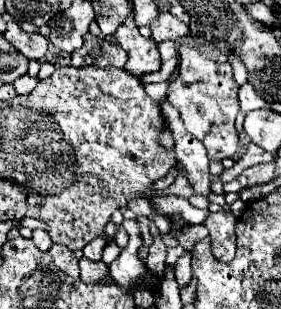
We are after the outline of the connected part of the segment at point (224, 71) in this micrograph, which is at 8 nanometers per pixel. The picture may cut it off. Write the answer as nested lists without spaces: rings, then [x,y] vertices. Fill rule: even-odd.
[[[182,45],[180,53],[180,75],[168,87],[168,101],[180,113],[180,119],[188,133],[200,139],[208,151],[212,163],[222,163],[226,157],[234,157],[238,149],[238,133],[234,129],[234,119],[240,111],[238,105],[238,85],[232,77],[230,63],[216,63],[202,57],[194,47]]]

